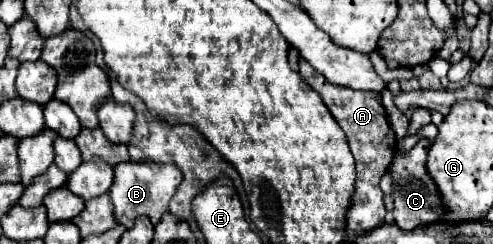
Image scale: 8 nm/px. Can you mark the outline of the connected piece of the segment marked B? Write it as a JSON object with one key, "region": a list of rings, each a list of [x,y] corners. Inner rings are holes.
{"region":[[[122,162],[114,166],[114,184],[110,198],[114,202],[114,218],[118,224],[132,228],[138,216],[148,216],[152,224],[158,224],[162,214],[168,212],[168,202],[182,182],[182,172],[174,164],[150,164],[150,162]]]}

